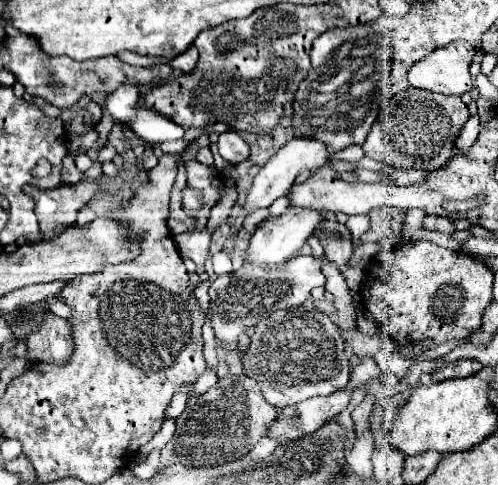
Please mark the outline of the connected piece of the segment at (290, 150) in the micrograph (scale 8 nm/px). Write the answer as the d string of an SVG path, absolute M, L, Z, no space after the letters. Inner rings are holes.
M292 138L284 148L278 150L278 154L274 154L266 166L256 174L254 178L254 184L252 188L248 190L248 196L246 196L246 202L244 202L244 212L250 212L250 210L256 210L256 208L268 208L276 198L284 196L294 178L298 174L302 174L302 170L316 170L320 166L324 166L328 160L328 150L324 150L324 146L320 146L320 142L310 142L306 138Z

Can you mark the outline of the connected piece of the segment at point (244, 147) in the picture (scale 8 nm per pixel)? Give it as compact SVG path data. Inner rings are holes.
M234 130L222 132L218 138L218 150L220 156L232 164L240 164L250 156L250 146L248 142Z

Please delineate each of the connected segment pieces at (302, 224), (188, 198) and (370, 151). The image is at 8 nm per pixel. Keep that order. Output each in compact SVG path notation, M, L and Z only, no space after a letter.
M288 208L288 212L284 216L268 220L268 222L264 222L264 224L260 224L256 228L256 232L252 234L250 244L246 248L244 262L256 264L256 266L274 266L274 264L282 264L282 262L298 256L300 244L306 244L306 238L310 238L314 234L314 230L320 224L320 220L324 220L322 212Z
M186 186L184 192L182 192L182 208L184 208L184 212L194 214L198 210L198 206L200 206L200 194L196 194L196 190Z
M408 88L386 104L372 124L362 150L368 158L384 162L388 168L402 170L436 170L448 162L454 152L454 140L468 120L468 106L460 96L432 93Z

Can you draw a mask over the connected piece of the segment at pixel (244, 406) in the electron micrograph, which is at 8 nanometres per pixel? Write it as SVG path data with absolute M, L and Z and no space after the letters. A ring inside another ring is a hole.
M228 374L200 396L192 396L186 410L176 418L176 454L188 466L220 466L232 462L254 448L276 418L276 408L270 406L252 378L244 374Z

